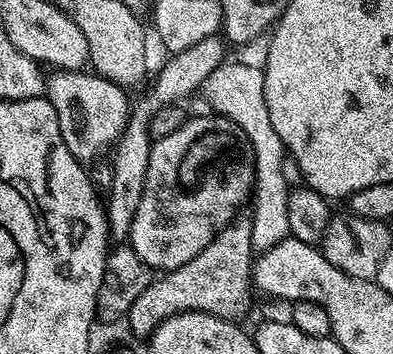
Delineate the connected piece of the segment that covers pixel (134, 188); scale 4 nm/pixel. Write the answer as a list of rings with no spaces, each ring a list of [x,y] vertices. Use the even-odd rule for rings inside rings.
[[[217,34],[206,37],[188,49],[171,54],[166,64],[158,71],[158,76],[145,88],[146,96],[130,109],[130,118],[117,143],[112,147],[112,181],[105,196],[106,225],[108,235],[114,241],[126,241],[130,238],[132,221],[136,221],[136,209],[140,209],[140,197],[144,197],[144,177],[148,177],[148,157],[150,156],[150,122],[156,109],[177,104],[185,95],[201,88],[210,74],[227,58],[227,44]]]

